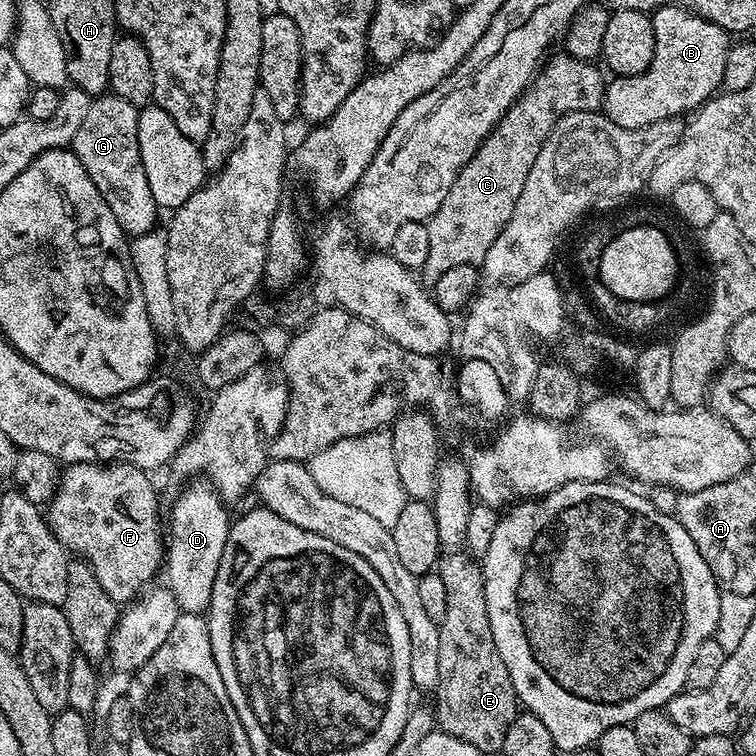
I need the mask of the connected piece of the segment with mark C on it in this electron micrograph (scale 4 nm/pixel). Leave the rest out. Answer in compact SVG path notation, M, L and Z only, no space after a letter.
M561 54L550 60L537 71L527 90L496 123L496 128L485 138L480 149L470 158L470 162L466 162L464 169L456 173L454 186L450 186L442 206L438 206L436 213L427 220L430 254L426 254L426 262L422 269L422 280L425 285L434 286L438 278L442 278L446 270L450 270L450 266L483 265L486 250L494 246L494 238L498 238L506 222L510 222L510 214L514 214L514 202L518 202L518 194L522 194L522 186L526 186L526 174L530 174L530 166L534 166L536 152L542 150L556 121L567 112L594 112L603 105L606 76L603 71L600 73L596 69L597 65L593 61L579 60L567 54Z

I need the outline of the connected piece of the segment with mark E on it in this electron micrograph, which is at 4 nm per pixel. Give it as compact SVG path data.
M448 550L438 561L438 573L446 590L446 612L439 623L438 638L440 685L434 689L439 731L470 742L485 754L503 753L506 730L518 715L518 701L506 662L502 662L502 654L494 646L490 614L486 614L484 569L467 551Z

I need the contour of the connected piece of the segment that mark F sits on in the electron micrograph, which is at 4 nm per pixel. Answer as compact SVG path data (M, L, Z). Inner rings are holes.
M115 462L69 464L61 471L58 490L54 494L54 498L49 500L46 505L46 519L48 525L52 533L58 538L60 545L71 553L73 557L86 561L94 570L94 578L98 578L98 583L101 584L102 590L106 590L106 594L110 594L110 598L114 598L117 602L135 601L137 597L149 587L147 584L151 582L152 575L154 575L159 568L161 571L162 561L166 556L166 540L165 537L160 537L160 500L156 497L156 488L152 485L152 480L148 476L151 475L149 475L145 469L135 468L133 464L117 464Z

